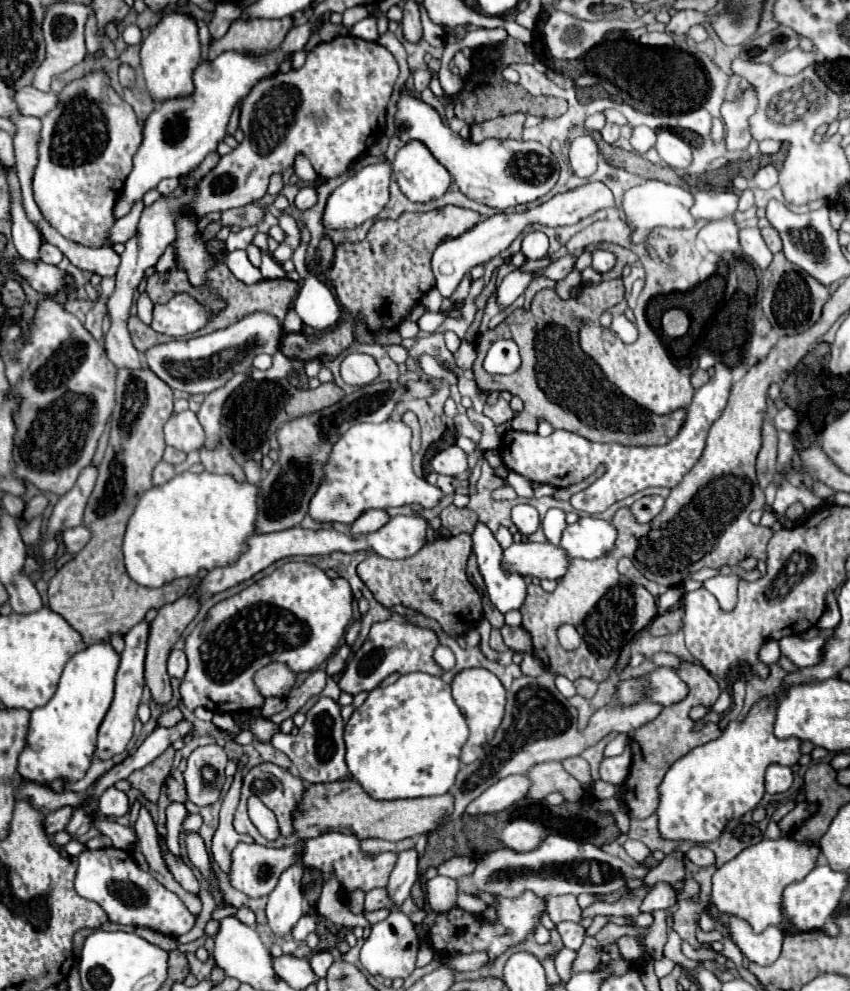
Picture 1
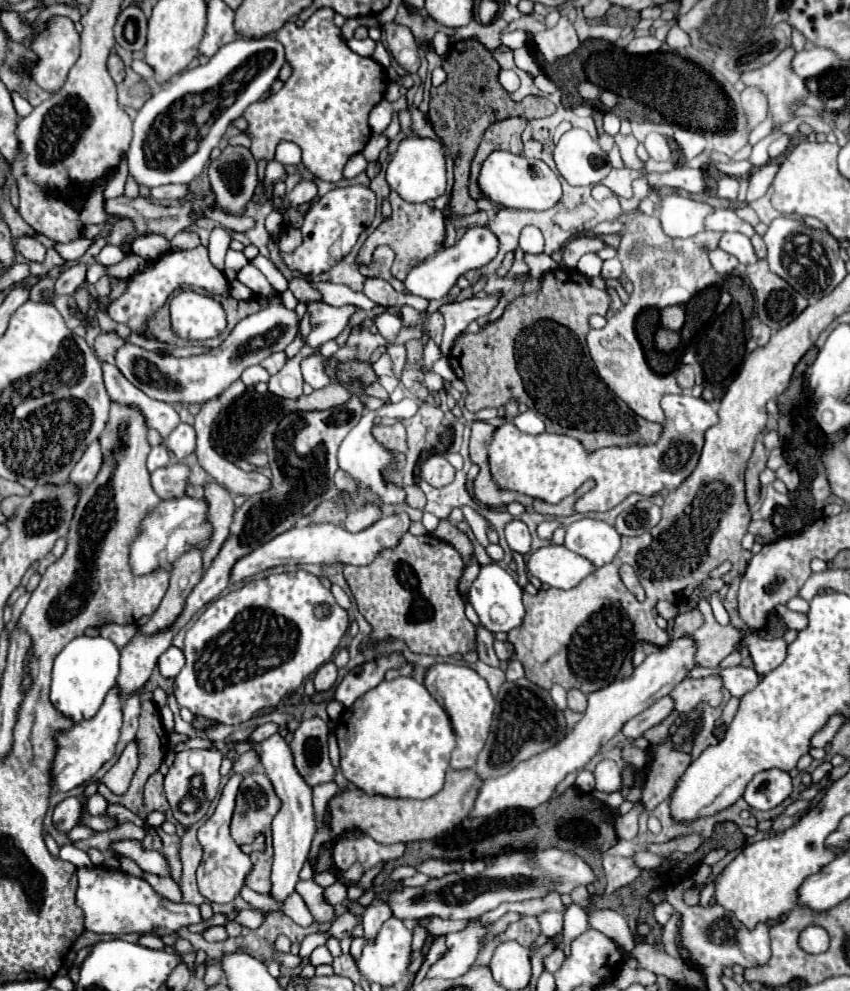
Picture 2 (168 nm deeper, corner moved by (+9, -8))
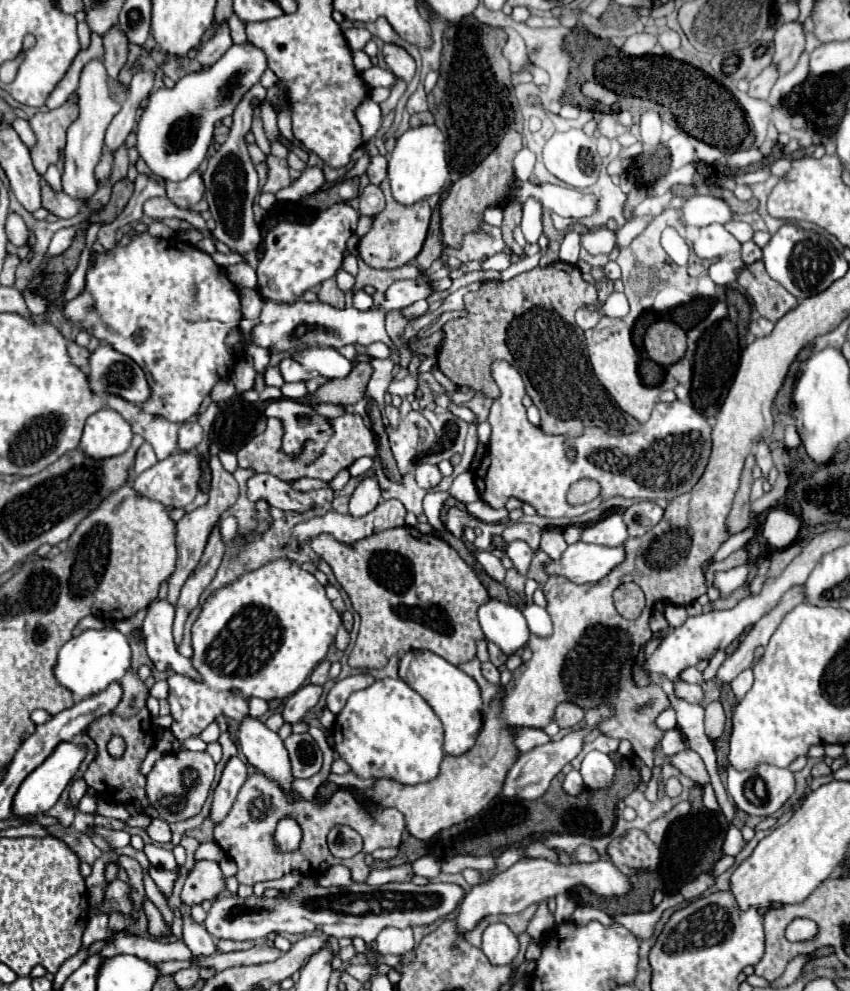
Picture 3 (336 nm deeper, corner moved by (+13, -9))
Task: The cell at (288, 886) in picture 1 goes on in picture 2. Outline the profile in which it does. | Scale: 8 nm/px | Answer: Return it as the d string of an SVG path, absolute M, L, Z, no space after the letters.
M279 733L261 741L259 759L265 767L265 775L275 787L277 797L281 799L281 809L273 819L273 871L271 871L273 889L271 889L271 895L277 901L283 901L295 891L295 883L299 881L299 871L309 857L309 847L317 831L315 817L313 817L313 805L311 805L311 787L297 773L291 749Z

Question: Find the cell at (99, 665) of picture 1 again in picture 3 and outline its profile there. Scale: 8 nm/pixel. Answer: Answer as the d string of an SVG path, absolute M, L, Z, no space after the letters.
M85 630L83 634L71 638L57 656L53 668L57 684L73 692L77 698L89 698L103 692L111 682L121 680L131 666L131 648L125 634L119 630Z

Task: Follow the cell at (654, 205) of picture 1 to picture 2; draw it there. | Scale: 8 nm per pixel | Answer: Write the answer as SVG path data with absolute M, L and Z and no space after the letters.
M673 193L663 197L655 215L663 223L663 231L669 237L693 237L699 231L705 231L705 217L713 211L715 209L707 203Z

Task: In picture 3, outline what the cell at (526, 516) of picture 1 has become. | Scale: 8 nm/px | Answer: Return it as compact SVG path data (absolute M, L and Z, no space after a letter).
M515 540L515 542L511 542L511 544L507 546L507 556L513 560L515 568L517 568L521 574L525 574L527 568L529 568L529 564L531 564L533 550L529 548L527 542L523 542L523 540Z

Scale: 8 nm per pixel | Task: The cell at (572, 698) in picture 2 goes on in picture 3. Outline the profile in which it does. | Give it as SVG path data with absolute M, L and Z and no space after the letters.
M561 702L555 710L555 720L561 728L571 728L583 720L585 710L573 702Z

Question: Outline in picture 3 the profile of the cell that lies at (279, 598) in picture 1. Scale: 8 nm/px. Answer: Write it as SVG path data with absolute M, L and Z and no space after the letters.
M275 560L267 566L241 576L237 582L217 590L201 608L195 620L193 634L193 668L199 672L201 682L189 676L171 676L169 704L171 704L171 732L179 740L199 736L217 716L233 718L235 722L249 716L249 698L261 700L283 700L295 694L309 678L313 668L327 656L329 646L335 640L339 614L325 594L325 588L315 580L313 574L299 568L295 562Z

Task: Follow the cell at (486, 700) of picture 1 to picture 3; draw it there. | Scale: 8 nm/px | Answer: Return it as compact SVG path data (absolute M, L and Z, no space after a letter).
M411 650L399 662L399 678L417 690L439 716L445 728L443 748L447 756L461 756L475 746L475 740L483 726L483 698L479 684L469 674L429 650Z

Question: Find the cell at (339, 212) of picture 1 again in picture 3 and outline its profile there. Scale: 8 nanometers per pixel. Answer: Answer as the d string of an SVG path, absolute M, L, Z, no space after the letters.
M337 202L321 210L311 224L291 224L273 228L265 238L265 254L257 266L259 292L277 302L295 302L311 286L333 278L343 264L347 242L357 228L361 214L347 202Z

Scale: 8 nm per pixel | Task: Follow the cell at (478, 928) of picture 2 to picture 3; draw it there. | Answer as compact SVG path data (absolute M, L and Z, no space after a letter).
M519 860L509 870L497 874L485 884L477 884L471 888L471 892L465 896L465 900L459 906L459 914L453 920L459 934L471 932L483 918L497 916L497 914L517 914L525 910L531 904L545 902L549 898L555 898L557 894L569 892L575 884L585 884L591 892L599 896L621 896L631 888L629 878L625 878L615 864L599 860L591 864L553 864L549 860Z

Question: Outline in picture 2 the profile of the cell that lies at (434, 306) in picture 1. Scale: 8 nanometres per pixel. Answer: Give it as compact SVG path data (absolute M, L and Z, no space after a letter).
M367 279L365 287L363 287L363 293L371 301L375 301L375 303L379 303L383 307L387 307L387 305L409 305L409 307L413 307L417 311L425 311L427 305L429 305L429 301L423 299L423 297L405 295L405 293L399 293L399 291L391 289L391 285L387 281L383 281L383 279Z

